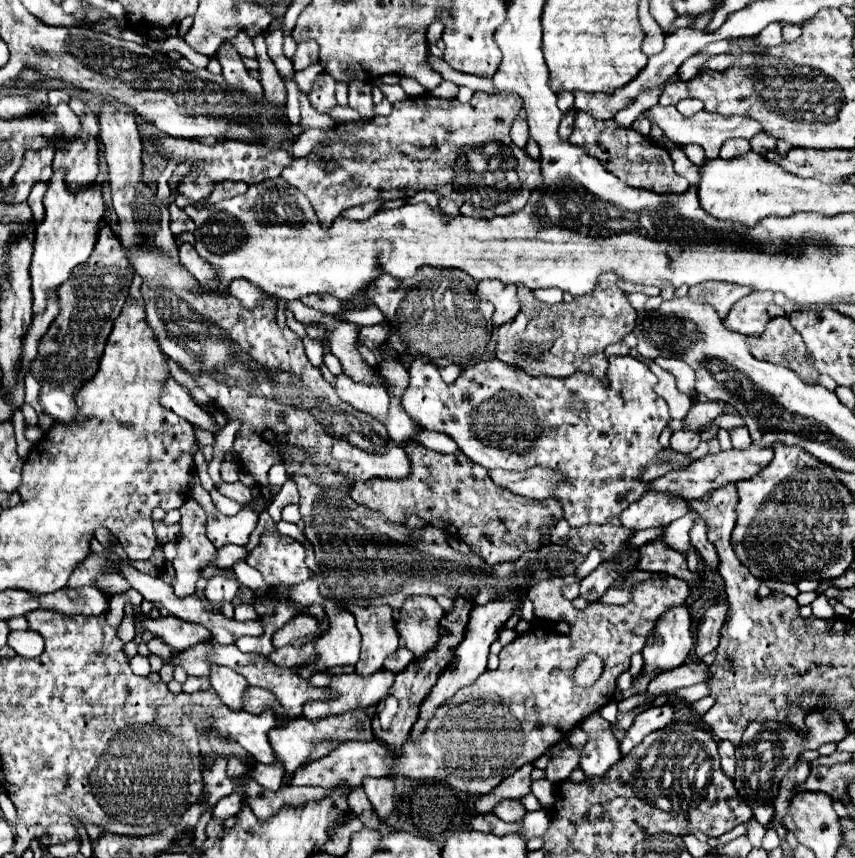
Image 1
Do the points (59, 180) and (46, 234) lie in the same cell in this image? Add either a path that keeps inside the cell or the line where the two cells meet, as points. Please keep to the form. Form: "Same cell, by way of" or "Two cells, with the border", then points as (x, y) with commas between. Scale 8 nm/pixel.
Same cell, by way of (56, 207)

